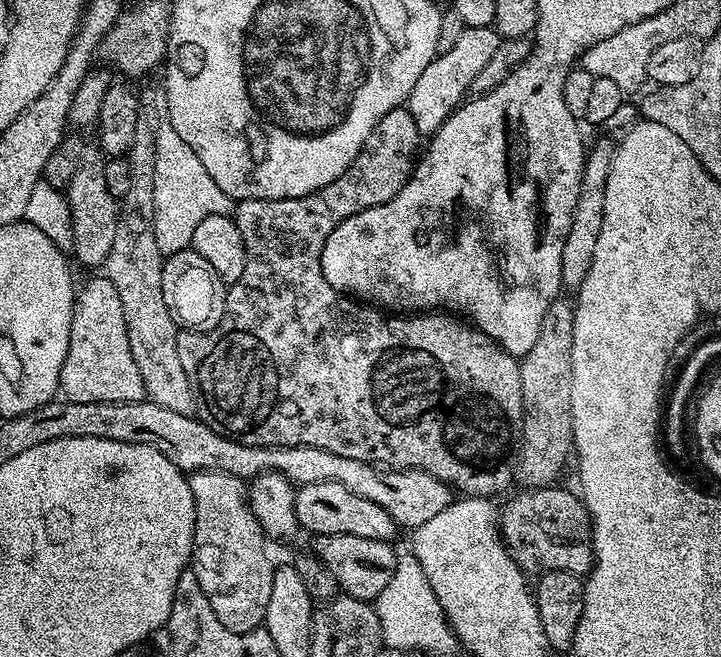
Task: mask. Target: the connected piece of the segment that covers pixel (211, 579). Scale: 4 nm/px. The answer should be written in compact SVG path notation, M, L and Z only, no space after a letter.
M194 472L188 476L190 494L194 494L194 538L192 539L192 558L190 570L198 578L202 594L210 602L218 622L226 630L249 632L264 623L266 606L270 606L270 586L274 586L274 574L278 567L277 545L262 530L260 519L252 513L248 502L245 481L234 474L221 472Z

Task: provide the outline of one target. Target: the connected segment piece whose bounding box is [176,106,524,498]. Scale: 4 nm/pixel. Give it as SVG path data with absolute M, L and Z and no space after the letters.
M401 106L390 110L374 130L370 138L358 150L354 162L322 190L306 194L302 198L282 198L281 200L242 200L235 205L234 219L238 234L242 234L242 246L246 250L246 266L242 278L228 288L228 297L224 307L224 317L209 332L177 331L178 354L185 366L196 364L194 368L194 387L196 389L196 412L210 430L222 434L231 440L242 442L246 446L263 448L281 448L282 446L314 446L318 450L330 450L330 454L342 454L342 458L358 458L368 464L379 464L390 468L420 468L438 478L443 484L451 486L464 496L486 496L496 498L499 492L513 487L516 479L516 467L520 461L520 443L524 440L524 407L522 406L522 382L517 357L493 342L479 328L469 327L463 319L452 314L385 314L375 307L357 302L351 296L334 290L322 274L322 246L326 238L346 218L362 214L374 206L382 206L406 186L413 168L416 167L418 149L422 144L422 133L414 126L407 107Z

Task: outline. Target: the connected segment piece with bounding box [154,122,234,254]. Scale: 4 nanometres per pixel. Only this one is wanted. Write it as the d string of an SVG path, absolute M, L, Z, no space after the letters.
M161 122L154 128L156 138L156 161L154 162L154 210L156 211L156 229L154 238L158 238L158 250L161 254L180 252L189 247L194 238L194 230L202 223L202 218L211 216L227 216L233 211L234 202L224 193L222 186L206 174L206 166L198 162L198 154L178 138L178 130L167 122Z

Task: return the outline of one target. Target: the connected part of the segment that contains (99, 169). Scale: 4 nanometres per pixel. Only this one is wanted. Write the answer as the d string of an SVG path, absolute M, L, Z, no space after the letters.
M87 147L78 164L78 170L74 170L74 178L70 178L66 189L68 205L72 207L72 242L74 245L74 253L85 264L86 267L92 268L88 270L96 270L96 268L107 261L110 254L110 246L114 246L114 226L118 222L118 200L117 197L110 194L110 190L106 190L106 174L104 173L104 156L99 147Z

